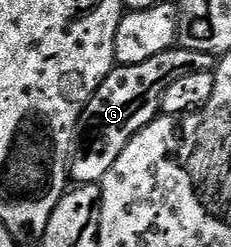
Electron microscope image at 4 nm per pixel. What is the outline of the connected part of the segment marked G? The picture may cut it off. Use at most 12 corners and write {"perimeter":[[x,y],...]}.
{"perimeter":[[174,46],[114,67],[79,118],[69,162],[100,184],[161,112],[169,83],[206,71]]}

